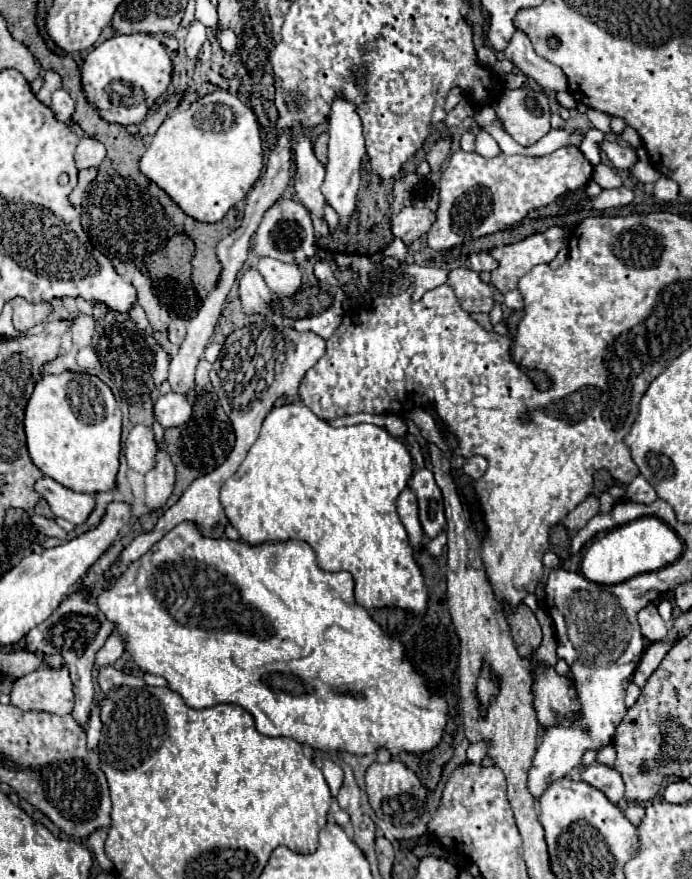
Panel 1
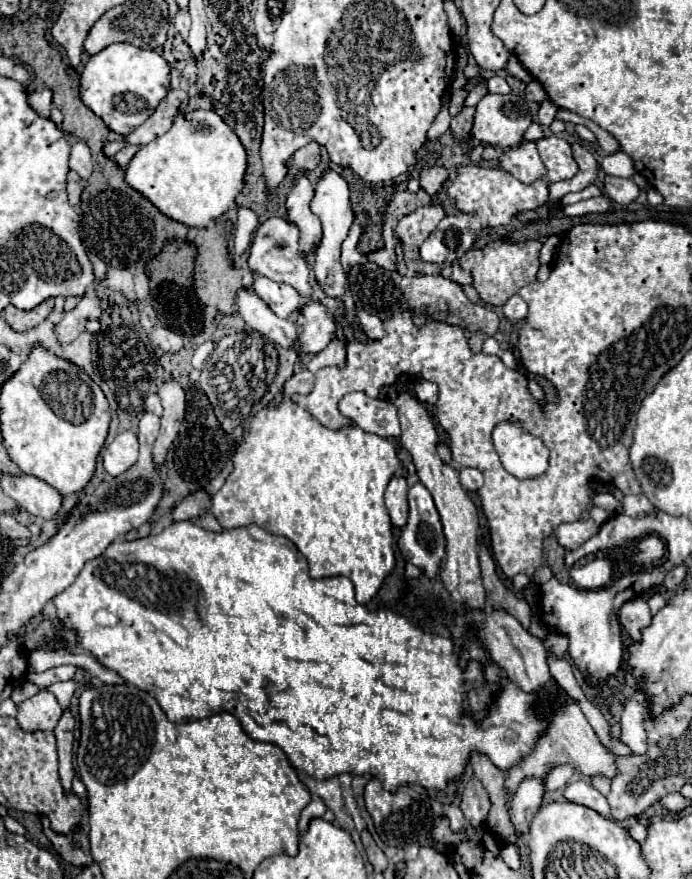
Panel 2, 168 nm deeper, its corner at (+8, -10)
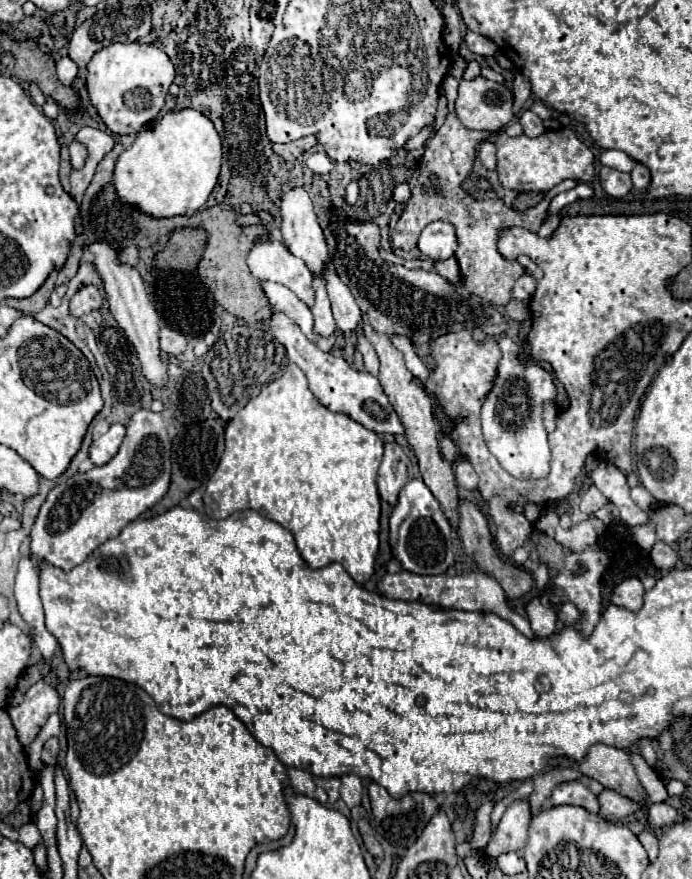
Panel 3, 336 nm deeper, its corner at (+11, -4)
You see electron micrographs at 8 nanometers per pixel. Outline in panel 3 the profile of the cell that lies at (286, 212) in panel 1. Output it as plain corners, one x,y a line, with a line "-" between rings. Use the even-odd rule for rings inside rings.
261,237
249,251
247,265
257,279
275,281
289,287
303,303
313,305
313,273
297,259
281,239

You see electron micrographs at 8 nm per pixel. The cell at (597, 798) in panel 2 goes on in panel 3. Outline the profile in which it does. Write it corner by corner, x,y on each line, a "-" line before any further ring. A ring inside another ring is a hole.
581,781
561,783
559,787
555,787
551,801
553,801
553,805
581,805
587,811
593,811
593,813
599,811
597,795

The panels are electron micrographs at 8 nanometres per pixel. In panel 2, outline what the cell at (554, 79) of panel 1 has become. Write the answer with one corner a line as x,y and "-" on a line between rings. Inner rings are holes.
514,55
510,57
510,61
508,61
508,65
506,65
506,71
508,71
512,77
516,77
516,79
520,79
520,81
524,81
524,83
532,81
532,77
528,75
528,71
520,65
520,61
518,61

